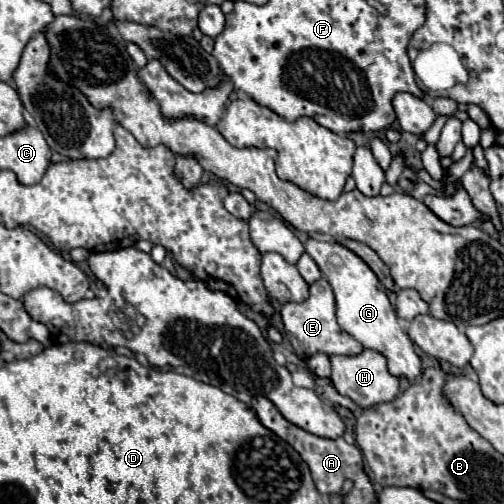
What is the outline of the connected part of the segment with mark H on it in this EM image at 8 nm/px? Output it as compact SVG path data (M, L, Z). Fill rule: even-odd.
M363 350L357 356L331 356L331 382L339 390L339 394L349 396L361 408L389 402L399 392L399 380L389 374L385 356L375 350Z

